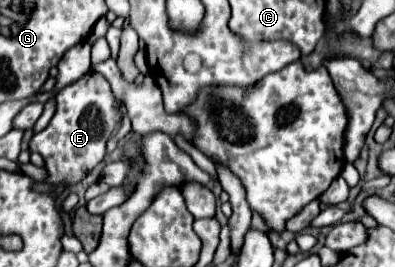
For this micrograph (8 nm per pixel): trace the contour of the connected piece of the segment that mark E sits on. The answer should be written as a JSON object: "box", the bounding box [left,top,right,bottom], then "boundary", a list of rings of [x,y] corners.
{"box":[30,74,120,186],"boundary":[[[84,74],[76,82],[68,84],[56,96],[56,114],[52,116],[46,130],[38,132],[30,140],[30,152],[38,152],[46,160],[48,182],[66,182],[68,186],[80,182],[94,166],[104,160],[106,142],[120,122],[110,84],[100,74]]]}

